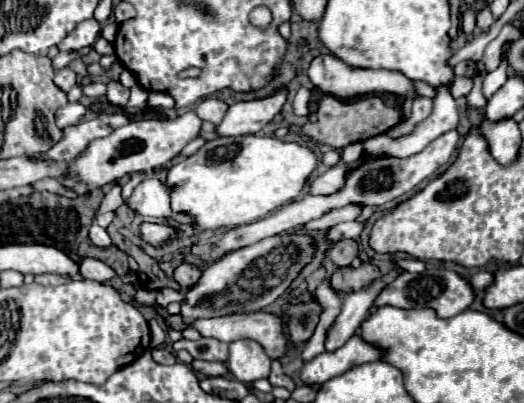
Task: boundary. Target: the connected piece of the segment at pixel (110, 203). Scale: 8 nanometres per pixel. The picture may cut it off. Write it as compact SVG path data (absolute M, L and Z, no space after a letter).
M114 185L112 191L106 193L106 197L102 199L100 211L102 211L102 213L104 213L104 211L116 211L122 203L124 203L124 201L122 201L122 197L120 197L120 185Z

